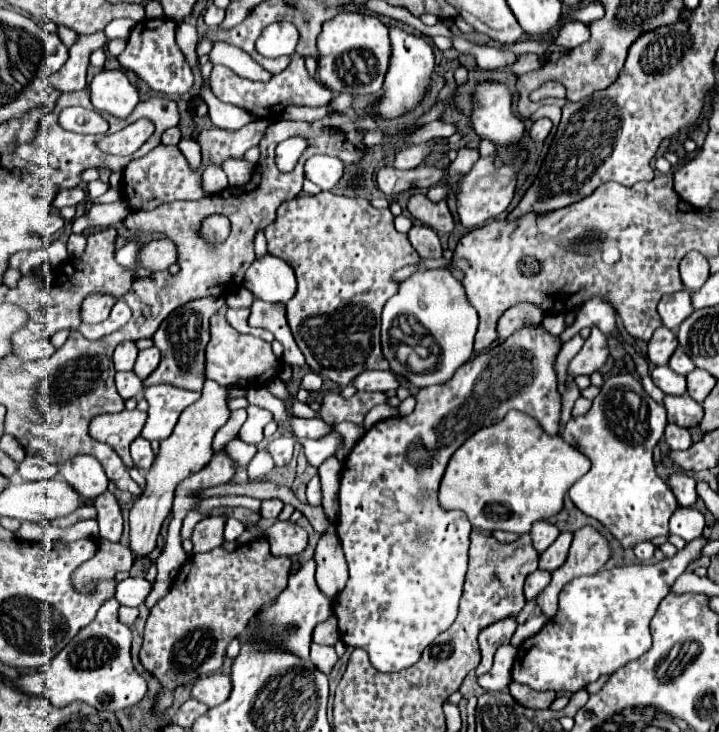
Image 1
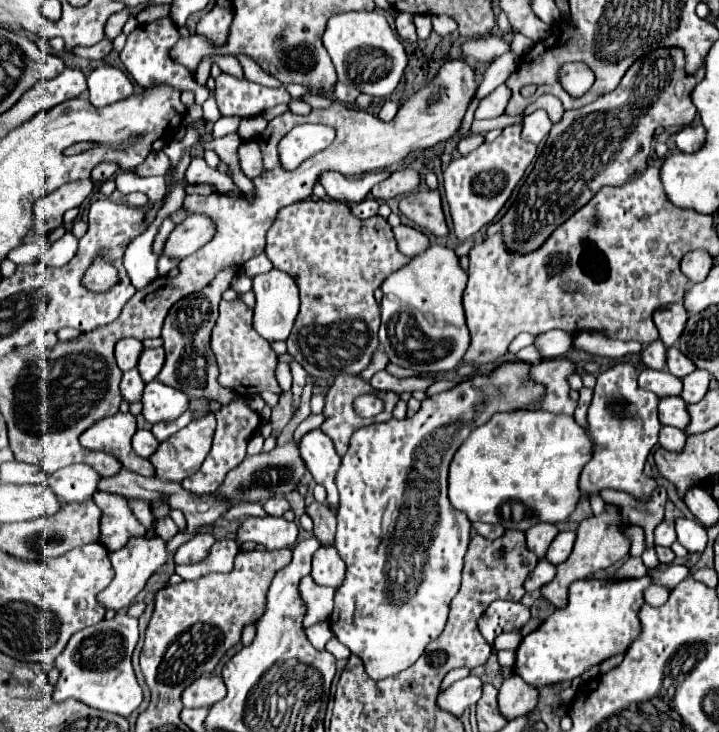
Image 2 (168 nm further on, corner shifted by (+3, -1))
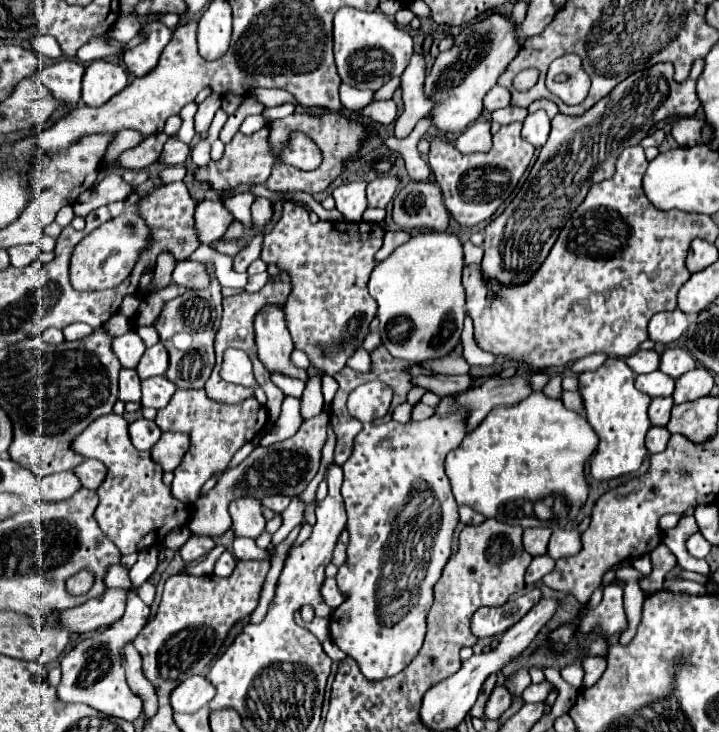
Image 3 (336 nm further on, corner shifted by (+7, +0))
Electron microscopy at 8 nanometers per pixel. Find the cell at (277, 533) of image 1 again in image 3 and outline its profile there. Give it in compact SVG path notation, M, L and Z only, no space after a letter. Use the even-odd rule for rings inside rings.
M242 497L232 501L230 505L230 517L232 517L232 529L238 537L250 537L256 539L260 533L264 533L264 517L260 509L260 501L254 497Z

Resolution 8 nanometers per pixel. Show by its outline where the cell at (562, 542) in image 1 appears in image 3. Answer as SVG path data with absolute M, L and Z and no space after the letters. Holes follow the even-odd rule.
M554 529L550 545L548 545L548 555L552 559L576 555L582 549L580 545L580 533L578 531L568 531L568 529Z

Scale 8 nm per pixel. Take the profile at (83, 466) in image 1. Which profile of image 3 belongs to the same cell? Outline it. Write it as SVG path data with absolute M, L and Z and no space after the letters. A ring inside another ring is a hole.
M72 471L54 473L40 479L40 493L44 501L64 501L72 497L72 493L76 493L80 487L82 485Z

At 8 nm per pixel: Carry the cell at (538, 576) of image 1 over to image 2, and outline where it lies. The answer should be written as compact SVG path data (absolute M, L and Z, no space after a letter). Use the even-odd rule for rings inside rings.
M540 560L538 566L530 572L530 576L526 578L524 582L524 588L526 592L534 592L534 590L540 590L544 584L548 584L556 574L556 566L552 566L550 562L546 560Z

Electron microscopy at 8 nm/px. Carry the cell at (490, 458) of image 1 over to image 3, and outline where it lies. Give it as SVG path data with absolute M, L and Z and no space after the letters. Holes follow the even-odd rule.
M530 393L526 401L518 401L510 407L498 407L488 413L488 417L464 437L458 449L450 451L446 457L446 473L452 483L452 493L458 505L468 505L482 513L484 517L492 517L504 521L508 525L520 527L564 527L564 523L572 521L582 505L588 499L588 481L584 475L586 461L598 447L598 435L588 425L588 419L576 411L564 407L560 399L546 397L540 393ZM548 495L562 495L568 503L568 517L542 521L534 515L534 503L542 501Z

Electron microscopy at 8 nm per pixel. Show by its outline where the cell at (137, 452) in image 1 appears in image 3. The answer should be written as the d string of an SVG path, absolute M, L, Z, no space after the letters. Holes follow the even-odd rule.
M140 419L140 421L130 423L130 439L132 439L134 447L140 451L152 449L154 443L160 439L160 435L162 435L162 431L154 421Z

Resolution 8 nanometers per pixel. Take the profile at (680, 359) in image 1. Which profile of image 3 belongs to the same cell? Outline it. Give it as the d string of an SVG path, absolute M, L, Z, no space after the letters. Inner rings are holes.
M666 349L660 355L660 371L670 375L672 379L678 379L680 375L684 375L686 371L694 369L696 361L694 357L686 351L686 349Z

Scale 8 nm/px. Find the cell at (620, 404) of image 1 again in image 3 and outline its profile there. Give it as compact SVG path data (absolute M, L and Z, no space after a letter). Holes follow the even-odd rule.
M610 357L596 371L584 371L578 375L578 391L582 395L586 419L600 437L598 453L590 463L590 473L598 481L638 471L648 453L644 437L650 429L648 405L652 399L634 387L634 379L634 371L618 357Z

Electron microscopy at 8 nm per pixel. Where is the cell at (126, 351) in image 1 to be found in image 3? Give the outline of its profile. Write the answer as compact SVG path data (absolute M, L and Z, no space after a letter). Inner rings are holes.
M130 331L112 341L112 351L122 363L122 367L136 367L144 349L146 349L144 341L136 335L136 331Z

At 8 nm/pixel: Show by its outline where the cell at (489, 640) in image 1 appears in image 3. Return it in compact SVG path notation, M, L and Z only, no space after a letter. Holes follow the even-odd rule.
M534 587L532 591L510 599L504 607L494 609L494 607L480 607L470 621L472 635L476 637L492 637L492 635L502 635L508 631L514 623L518 623L538 601L542 599L542 591Z

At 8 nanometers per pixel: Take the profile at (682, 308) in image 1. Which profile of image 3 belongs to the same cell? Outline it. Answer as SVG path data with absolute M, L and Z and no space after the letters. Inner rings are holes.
M676 309L676 311L664 311L656 313L648 323L648 337L656 343L672 343L676 341L688 327L688 317Z

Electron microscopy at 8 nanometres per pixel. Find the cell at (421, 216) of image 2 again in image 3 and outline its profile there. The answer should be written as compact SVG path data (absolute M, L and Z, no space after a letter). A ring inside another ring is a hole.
M410 181L394 197L392 219L404 229L446 231L450 215L442 203L440 187L434 181Z

